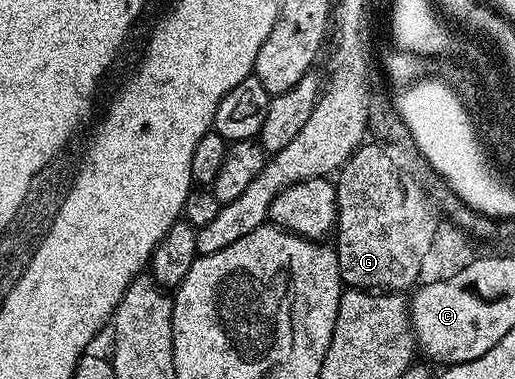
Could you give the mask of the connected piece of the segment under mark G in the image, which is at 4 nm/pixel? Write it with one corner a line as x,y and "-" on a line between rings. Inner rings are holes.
409,137
369,142
359,146
337,171
338,242
333,243
333,248
338,255
340,276
347,287
375,292
406,292
420,279
424,256
432,245
438,226
444,221
442,202
452,198
452,190

